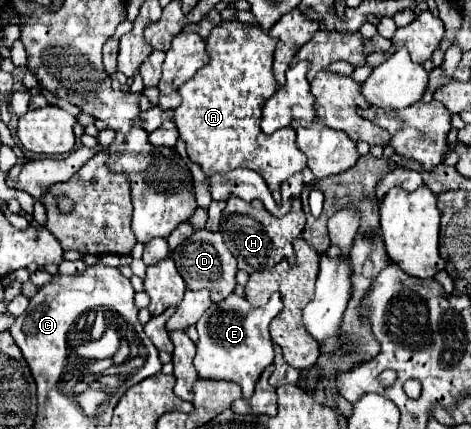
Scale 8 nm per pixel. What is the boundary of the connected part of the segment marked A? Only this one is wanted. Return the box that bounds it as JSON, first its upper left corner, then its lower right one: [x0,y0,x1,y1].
[174,21,306,197]

